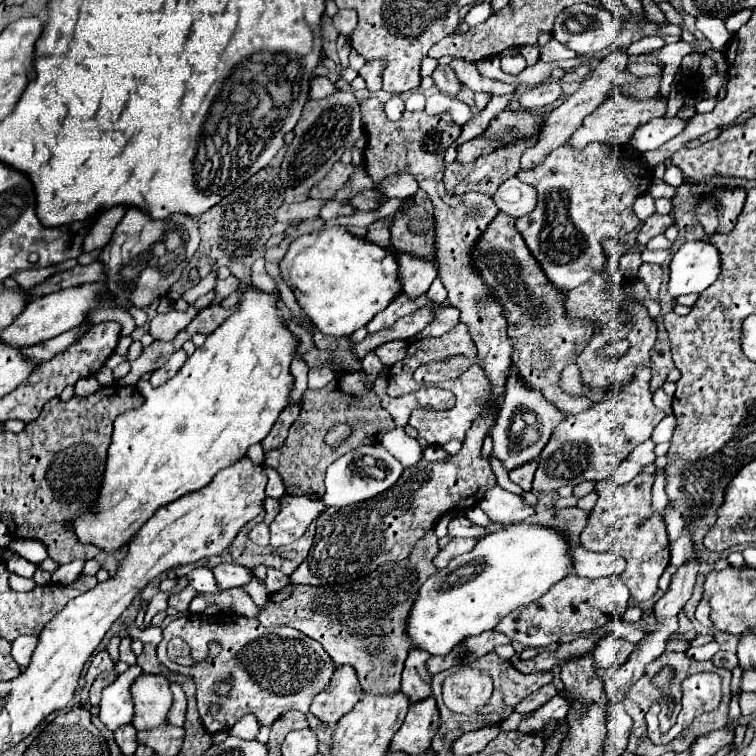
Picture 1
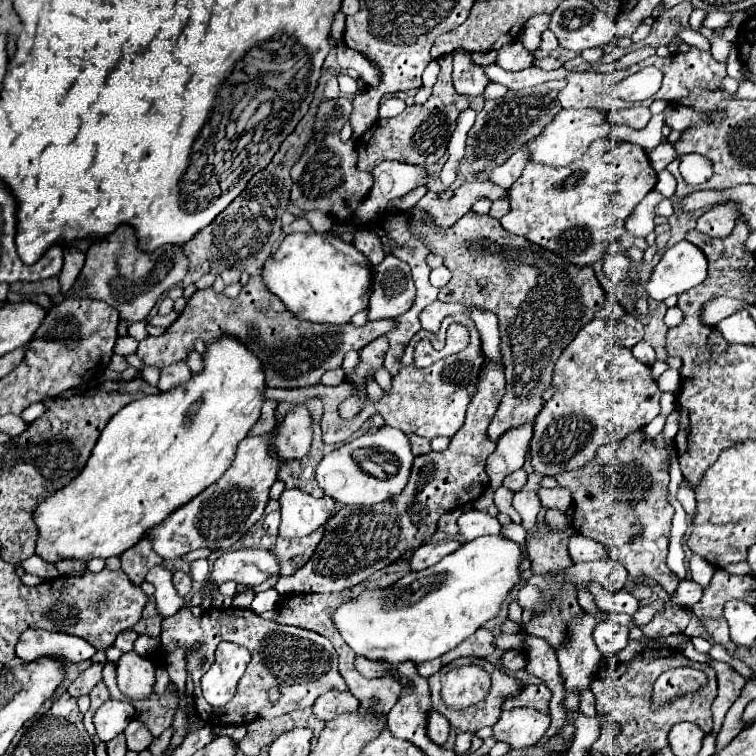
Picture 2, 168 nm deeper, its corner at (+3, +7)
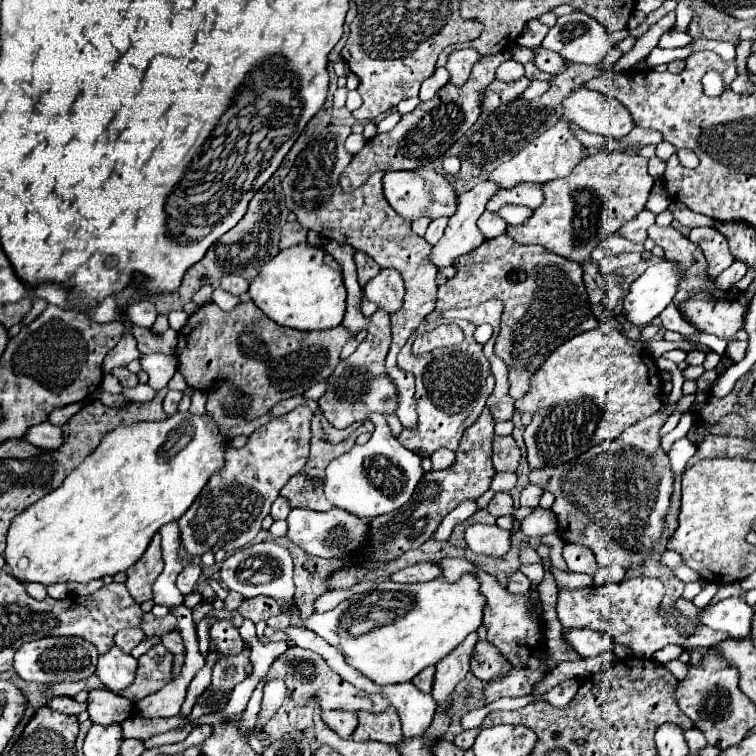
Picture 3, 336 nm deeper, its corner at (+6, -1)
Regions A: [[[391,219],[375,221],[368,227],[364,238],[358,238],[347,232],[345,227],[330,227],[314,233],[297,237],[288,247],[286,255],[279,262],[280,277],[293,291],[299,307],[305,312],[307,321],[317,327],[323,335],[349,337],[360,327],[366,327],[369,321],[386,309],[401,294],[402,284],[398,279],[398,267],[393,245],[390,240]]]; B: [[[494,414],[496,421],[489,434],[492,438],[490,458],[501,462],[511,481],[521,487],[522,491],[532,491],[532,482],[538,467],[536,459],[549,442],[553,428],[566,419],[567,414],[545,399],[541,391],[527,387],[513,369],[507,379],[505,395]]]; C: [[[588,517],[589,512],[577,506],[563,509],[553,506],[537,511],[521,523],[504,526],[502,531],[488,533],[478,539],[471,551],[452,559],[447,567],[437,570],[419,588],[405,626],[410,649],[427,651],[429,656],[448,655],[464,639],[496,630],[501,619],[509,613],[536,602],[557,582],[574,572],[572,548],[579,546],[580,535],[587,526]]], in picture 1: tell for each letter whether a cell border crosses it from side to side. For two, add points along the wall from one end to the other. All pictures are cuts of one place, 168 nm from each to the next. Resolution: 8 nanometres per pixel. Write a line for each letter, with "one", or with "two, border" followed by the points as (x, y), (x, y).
A: two, border (364, 239), (378, 244), (392, 252)
B: two, border (535, 460), (526, 462), (508, 472)
C: two, border (521, 523), (554, 527), (563, 534), (572, 547)

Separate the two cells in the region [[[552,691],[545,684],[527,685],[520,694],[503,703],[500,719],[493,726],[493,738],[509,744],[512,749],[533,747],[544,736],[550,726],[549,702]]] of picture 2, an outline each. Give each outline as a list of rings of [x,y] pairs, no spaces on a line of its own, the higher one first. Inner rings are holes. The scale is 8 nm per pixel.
[[[545,684],[527,685],[520,694],[510,698],[503,703],[503,711],[517,707],[536,708],[542,712],[549,713],[549,702],[552,698],[552,691]]]
[[[536,708],[506,710],[493,726],[493,738],[509,744],[512,749],[533,747],[548,730],[550,721],[549,713]]]

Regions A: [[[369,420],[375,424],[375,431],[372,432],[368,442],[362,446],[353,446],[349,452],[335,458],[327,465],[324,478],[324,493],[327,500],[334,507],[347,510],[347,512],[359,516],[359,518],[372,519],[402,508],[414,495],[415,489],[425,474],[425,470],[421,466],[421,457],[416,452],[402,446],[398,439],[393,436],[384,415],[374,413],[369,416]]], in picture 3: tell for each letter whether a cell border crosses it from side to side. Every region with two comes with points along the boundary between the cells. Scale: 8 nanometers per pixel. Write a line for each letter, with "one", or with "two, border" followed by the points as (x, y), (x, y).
A: one

